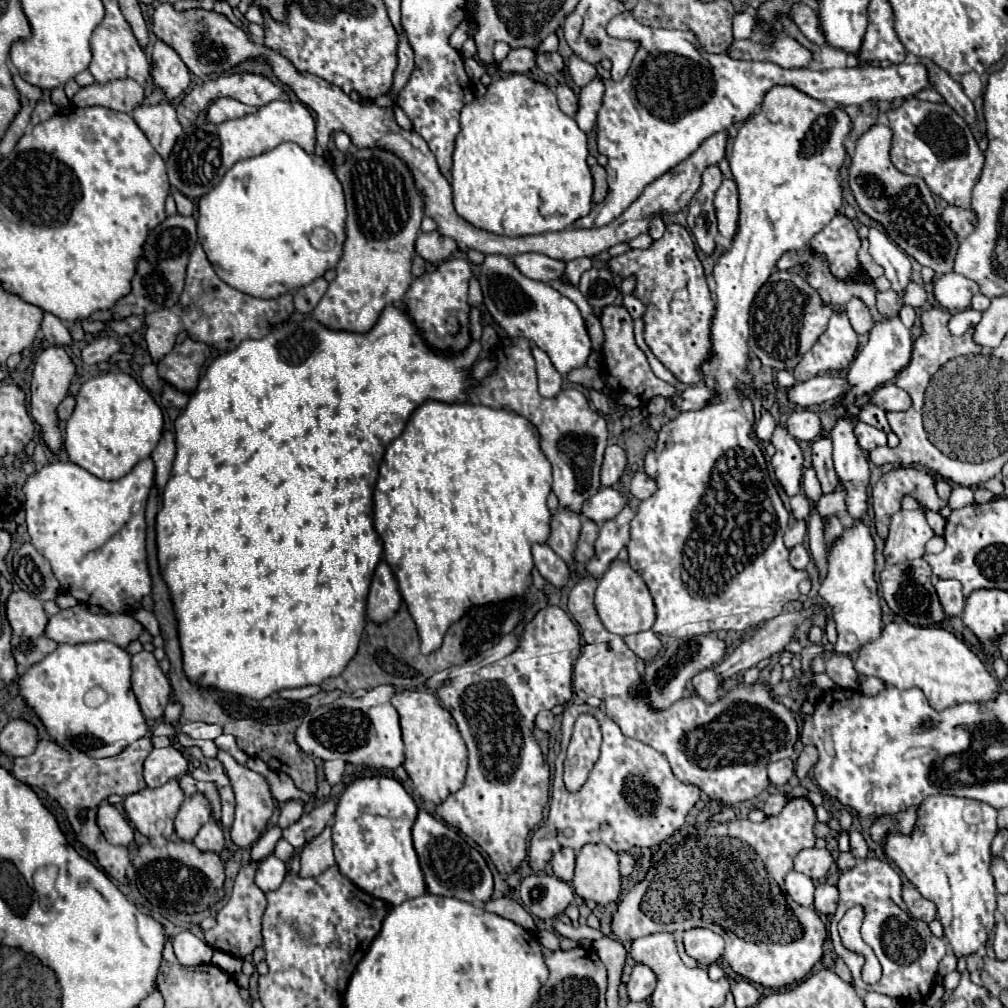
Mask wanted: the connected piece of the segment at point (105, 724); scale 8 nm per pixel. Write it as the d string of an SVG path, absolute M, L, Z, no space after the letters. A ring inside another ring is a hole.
M96 641L96 643L80 643L80 645L58 645L56 651L46 655L40 663L32 665L20 677L20 695L24 701L34 707L42 723L46 725L48 733L56 739L58 745L64 749L78 749L90 757L112 757L118 755L128 743L148 735L148 725L142 715L138 701L130 690L130 655L122 647L110 641ZM100 687L106 691L106 701L100 705L88 703L88 691Z

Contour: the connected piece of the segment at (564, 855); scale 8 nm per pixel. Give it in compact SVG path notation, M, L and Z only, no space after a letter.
M562 849L562 851L558 851L554 857L552 857L552 871L554 871L554 875L558 877L558 879L562 879L562 881L566 881L566 883L570 883L572 881L572 877L574 877L574 851L572 849Z

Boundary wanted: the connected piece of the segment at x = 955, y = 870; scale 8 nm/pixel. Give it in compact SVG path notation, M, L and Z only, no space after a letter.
M932 795L922 801L912 835L888 835L884 845L886 855L902 869L908 881L914 883L928 901L936 903L944 937L958 959L978 953L994 929L996 887L990 873L990 843L996 833L996 809L988 803Z

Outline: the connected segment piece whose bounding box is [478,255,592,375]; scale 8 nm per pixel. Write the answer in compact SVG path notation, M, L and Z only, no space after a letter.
M486 255L478 281L484 293L484 307L510 337L524 337L538 345L548 353L550 361L562 375L586 363L592 345L580 309L574 301L548 283L524 277L520 269L504 255Z

